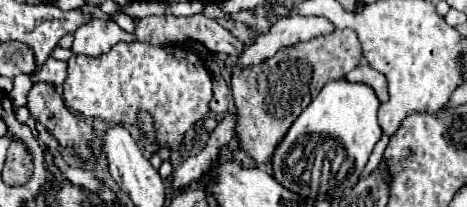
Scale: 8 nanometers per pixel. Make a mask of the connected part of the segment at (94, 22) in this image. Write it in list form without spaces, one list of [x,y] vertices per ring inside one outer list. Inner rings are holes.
[[[91,18],[85,26],[75,30],[71,50],[73,54],[101,56],[103,52],[109,52],[117,42],[135,42],[135,36],[121,30],[111,18]]]

